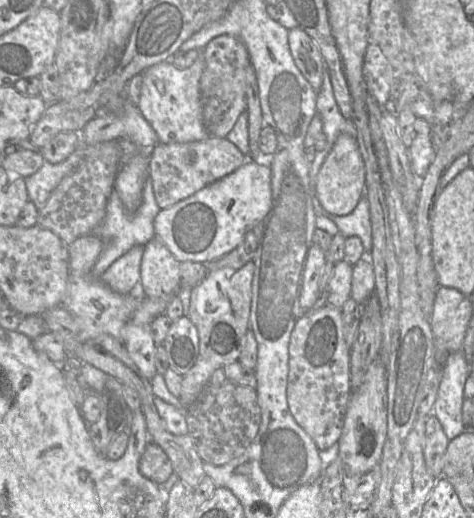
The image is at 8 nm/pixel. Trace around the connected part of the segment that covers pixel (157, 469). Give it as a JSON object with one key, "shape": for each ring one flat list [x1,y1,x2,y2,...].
{"shape":[[149,441,139,461,139,471,147,479,162,485,175,472,164,450]]}

